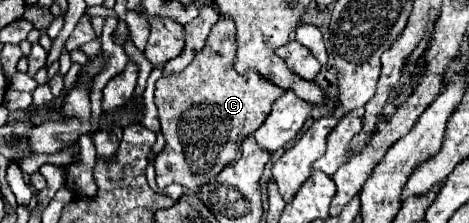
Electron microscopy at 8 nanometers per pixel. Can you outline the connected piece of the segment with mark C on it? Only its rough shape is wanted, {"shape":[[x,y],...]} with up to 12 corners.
{"shape":[[222,16],[156,96],[160,190],[196,194],[286,92],[234,70]]}

